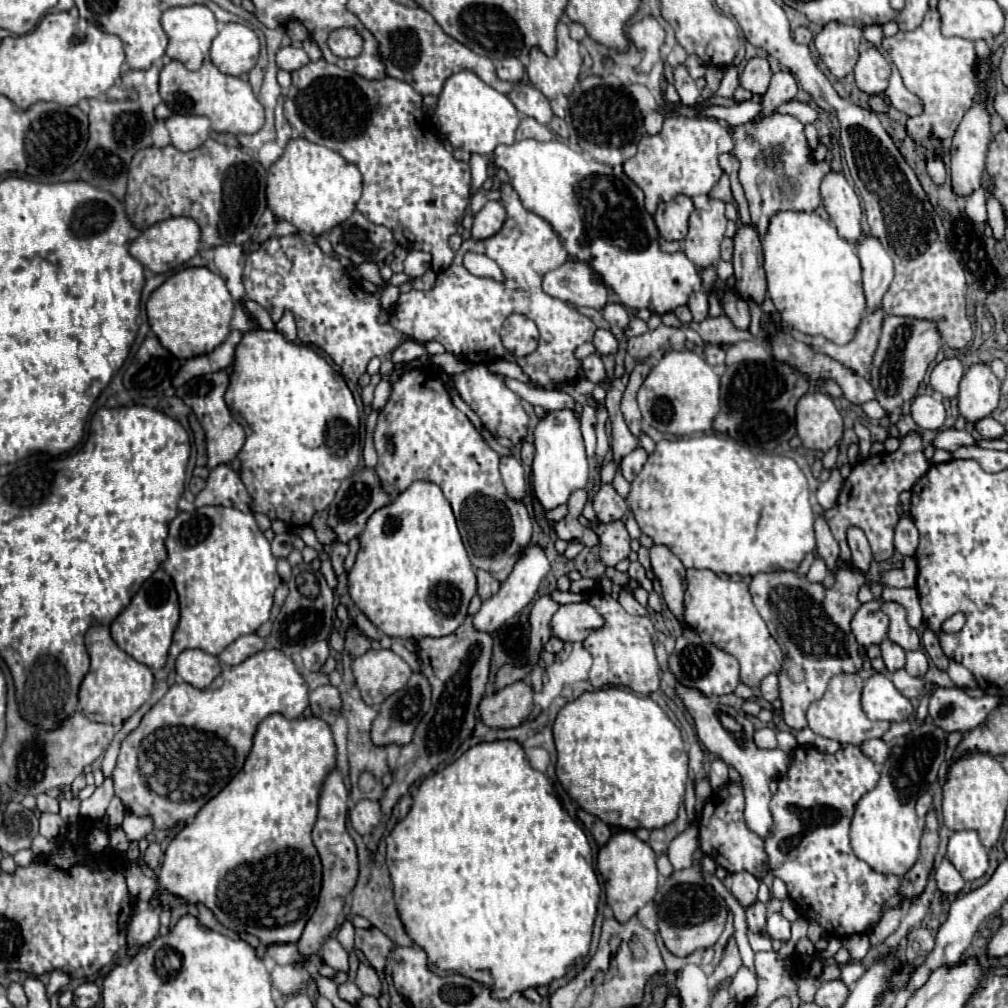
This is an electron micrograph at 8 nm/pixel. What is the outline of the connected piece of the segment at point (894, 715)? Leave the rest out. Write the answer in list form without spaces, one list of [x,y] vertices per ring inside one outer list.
[[[873,673],[861,691],[861,707],[869,719],[901,723],[913,713],[907,697],[903,697],[891,679],[881,673]]]

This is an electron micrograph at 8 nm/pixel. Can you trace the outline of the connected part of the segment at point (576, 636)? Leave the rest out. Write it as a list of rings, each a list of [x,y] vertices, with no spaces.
[[[587,603],[561,605],[551,619],[551,633],[561,641],[583,641],[591,631],[603,625],[603,617]]]

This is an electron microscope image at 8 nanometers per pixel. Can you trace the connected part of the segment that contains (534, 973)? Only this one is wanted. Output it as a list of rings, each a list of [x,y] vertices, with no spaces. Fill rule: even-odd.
[[[513,739],[479,743],[467,749],[459,759],[455,759],[443,771],[437,771],[419,785],[419,791],[413,797],[411,811],[407,813],[405,819],[401,819],[393,827],[393,831],[387,837],[387,867],[393,881],[397,911],[405,925],[405,931],[409,933],[413,943],[417,943],[421,949],[427,951],[429,967],[437,975],[459,973],[471,977],[475,981],[489,985],[495,999],[507,999],[517,991],[549,985],[553,979],[563,977],[573,967],[577,957],[585,957],[589,953],[591,931],[597,915],[601,887],[593,871],[593,857],[587,835],[561,807],[559,799],[553,793],[549,793],[547,777],[529,765],[523,747]]]

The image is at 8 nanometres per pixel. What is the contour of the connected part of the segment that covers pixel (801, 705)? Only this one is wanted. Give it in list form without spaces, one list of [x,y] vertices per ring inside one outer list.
[[[843,567],[837,573],[837,581],[831,589],[825,589],[821,583],[809,583],[805,577],[797,577],[793,571],[761,573],[761,575],[755,575],[749,585],[753,603],[759,615],[767,623],[775,641],[785,651],[785,663],[779,673],[779,699],[783,701],[783,713],[781,713],[783,721],[795,731],[801,731],[803,727],[807,727],[805,711],[813,701],[823,697],[825,687],[833,675],[857,673],[861,669],[861,645],[855,641],[849,623],[861,605],[857,599],[857,591],[863,583],[865,583],[865,577],[859,571],[851,571]]]

